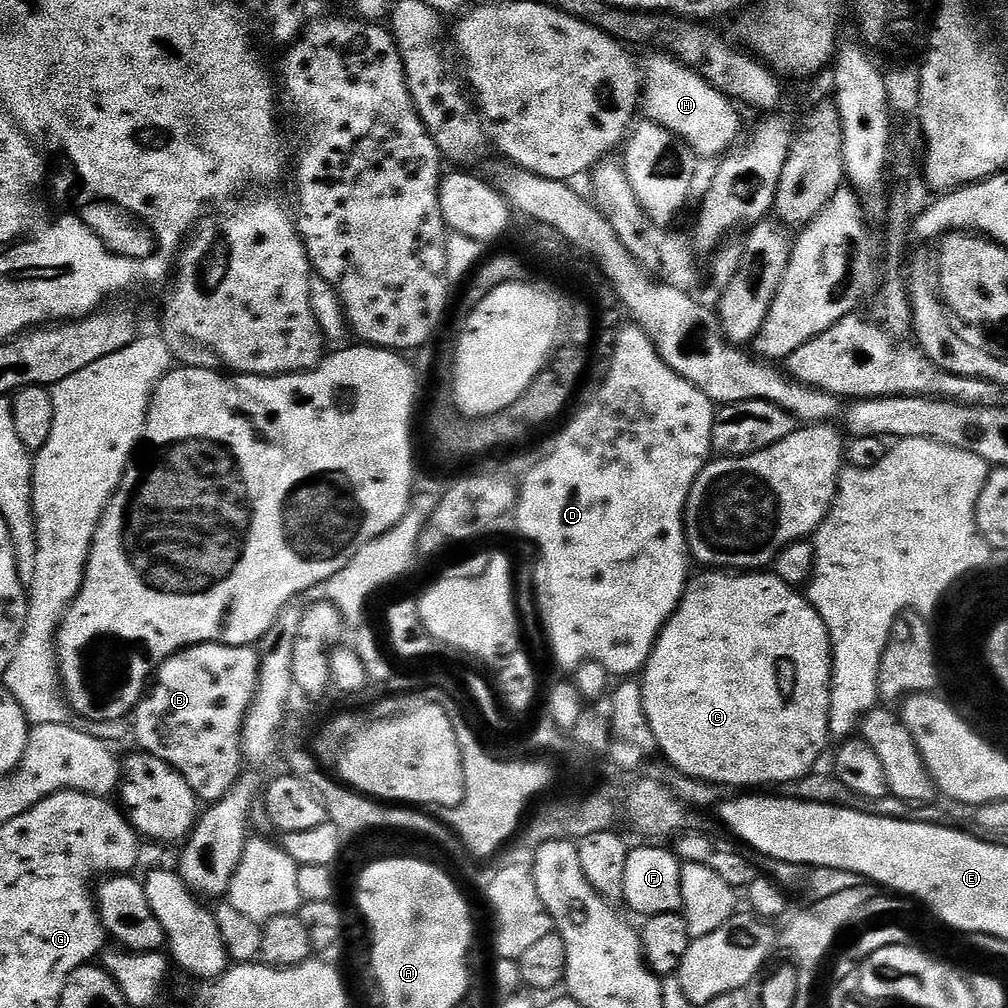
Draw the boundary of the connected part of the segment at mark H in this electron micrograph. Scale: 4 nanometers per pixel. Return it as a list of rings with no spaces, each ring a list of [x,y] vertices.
[[[671,54],[663,55],[652,56],[648,61],[643,61],[643,115],[649,121],[662,125],[684,139],[696,152],[697,157],[719,157],[727,153],[741,139],[737,105],[716,89],[695,67],[685,64]]]

